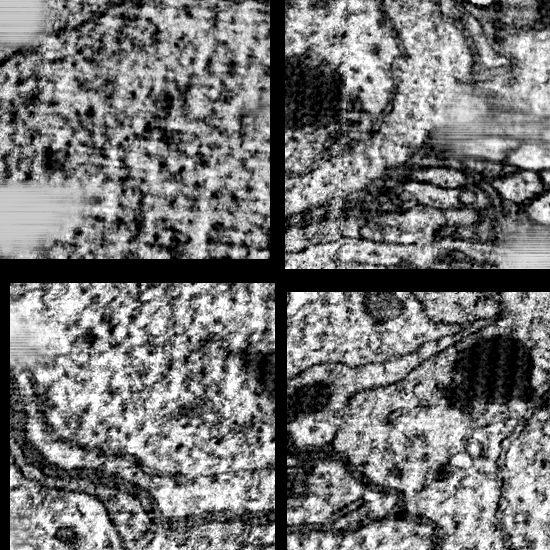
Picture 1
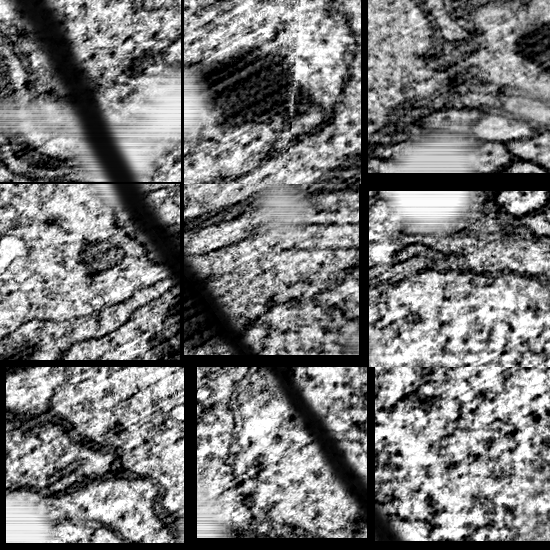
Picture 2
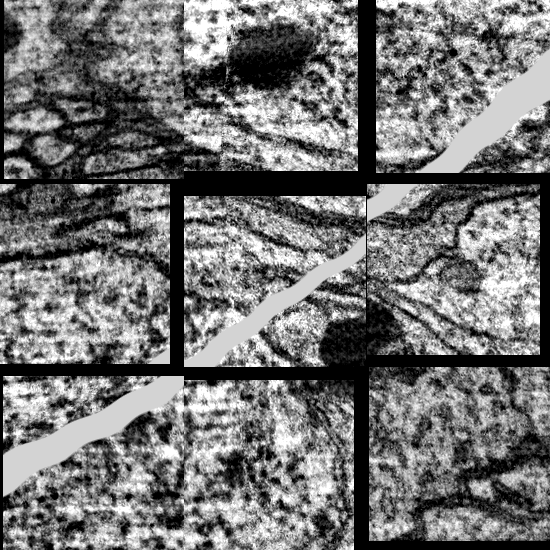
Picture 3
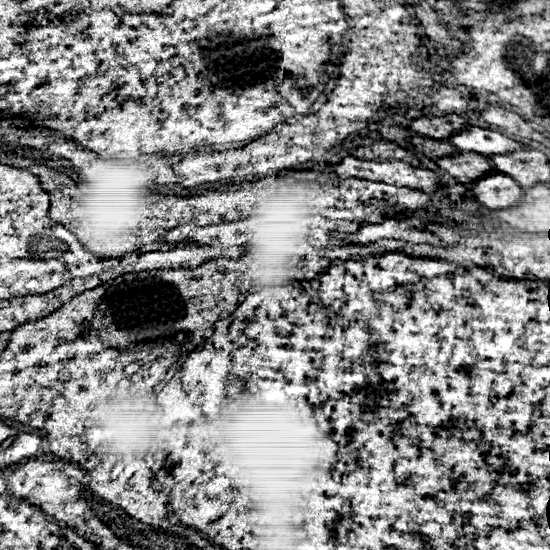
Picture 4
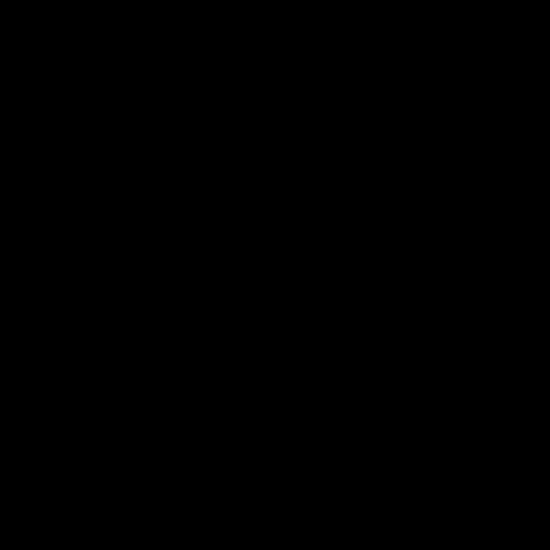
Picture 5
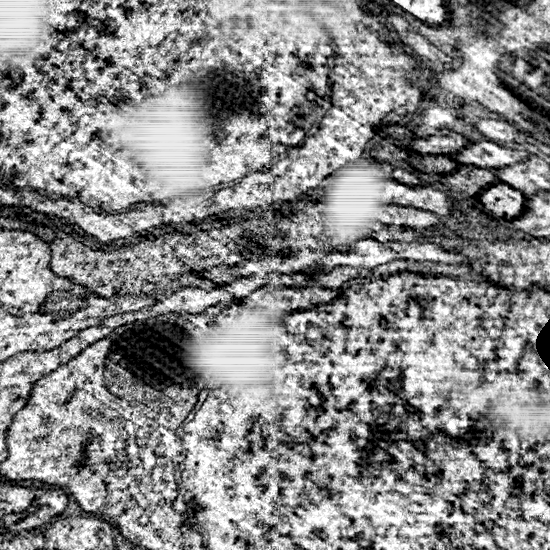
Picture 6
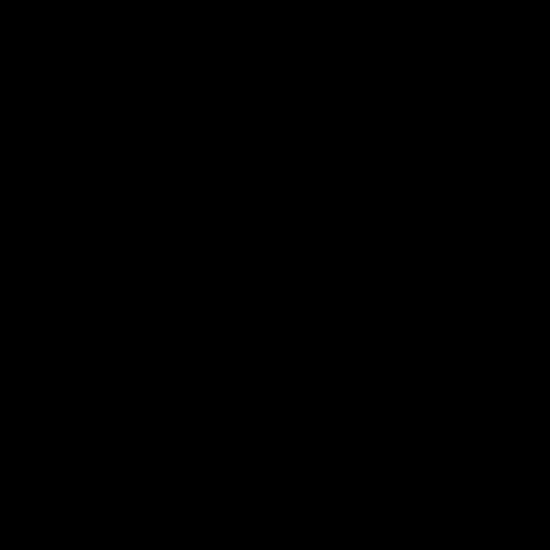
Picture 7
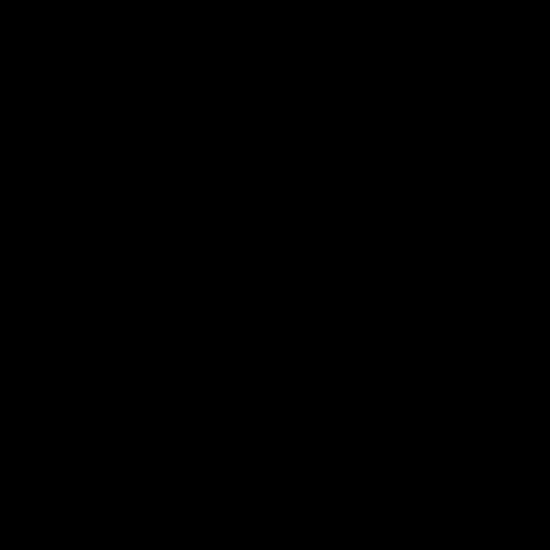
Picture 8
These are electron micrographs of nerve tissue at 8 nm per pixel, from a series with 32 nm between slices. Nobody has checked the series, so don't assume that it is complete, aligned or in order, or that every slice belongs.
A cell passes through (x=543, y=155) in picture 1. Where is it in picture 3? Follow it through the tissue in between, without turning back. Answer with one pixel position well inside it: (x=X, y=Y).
(x=41, y=120)

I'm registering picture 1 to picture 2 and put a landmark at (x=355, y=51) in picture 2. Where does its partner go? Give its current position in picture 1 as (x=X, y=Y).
(x=405, y=65)

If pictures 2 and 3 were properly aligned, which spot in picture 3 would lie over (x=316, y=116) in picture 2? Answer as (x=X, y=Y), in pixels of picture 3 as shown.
(x=203, y=87)

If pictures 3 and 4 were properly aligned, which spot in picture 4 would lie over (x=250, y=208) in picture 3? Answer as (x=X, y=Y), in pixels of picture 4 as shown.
(x=250, y=195)

